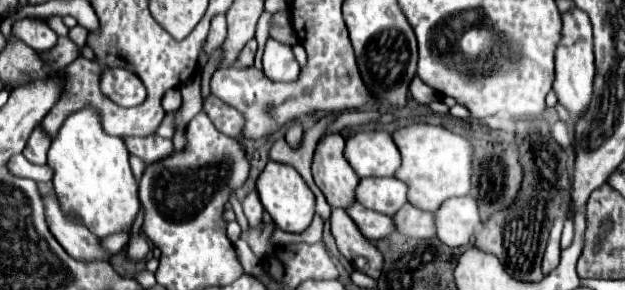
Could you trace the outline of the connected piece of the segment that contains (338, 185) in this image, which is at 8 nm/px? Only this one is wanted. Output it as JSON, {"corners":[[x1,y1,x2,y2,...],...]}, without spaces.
{"corners":[[325,134,315,148,313,180,331,206,347,208,355,202,359,176,343,156,345,138,341,134]]}

